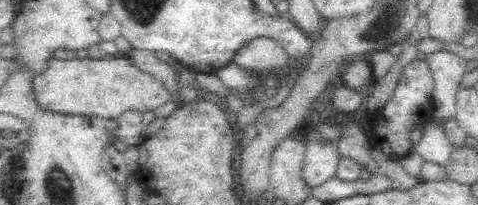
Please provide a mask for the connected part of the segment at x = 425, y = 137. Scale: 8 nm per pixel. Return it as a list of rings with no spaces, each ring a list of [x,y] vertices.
[[[427,124],[422,131],[421,141],[414,147],[417,158],[434,161],[444,169],[451,159],[453,148],[449,144],[442,126]]]

